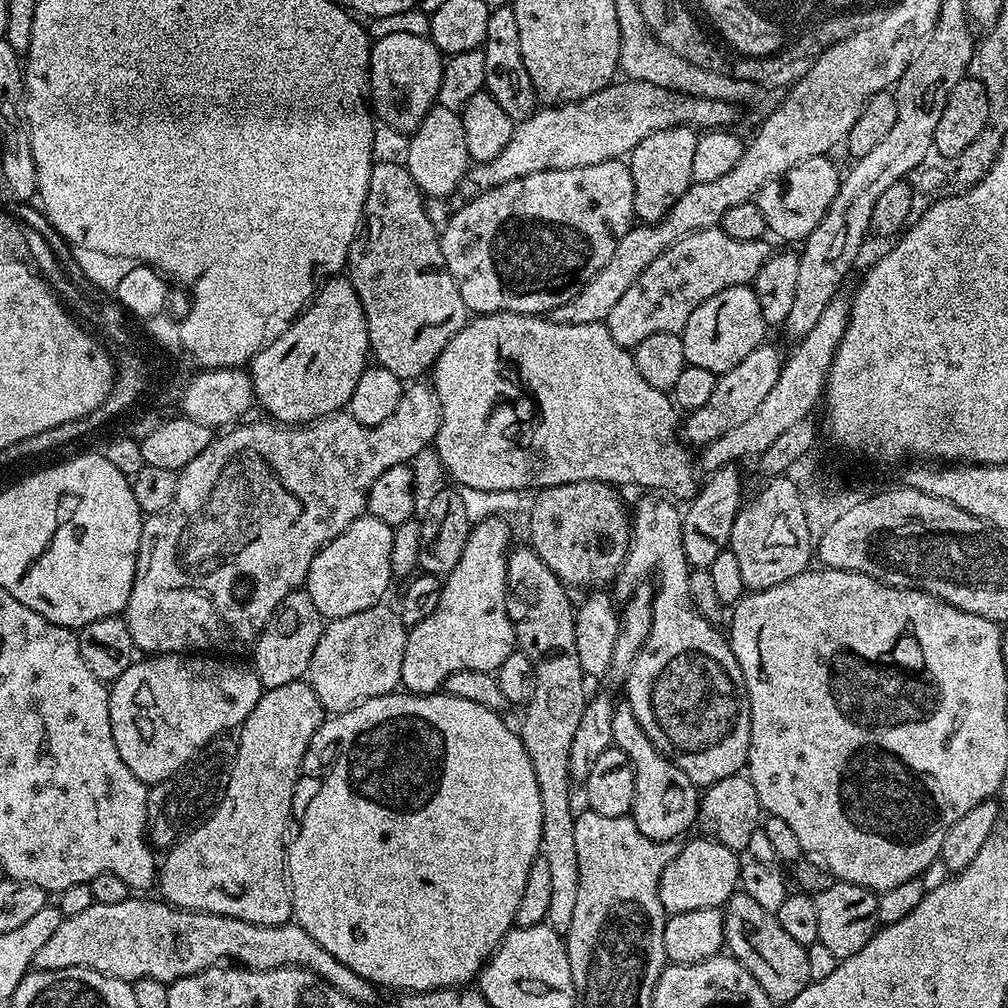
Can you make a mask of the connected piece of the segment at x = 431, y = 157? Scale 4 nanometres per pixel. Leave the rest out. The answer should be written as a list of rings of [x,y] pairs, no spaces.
[[[433,106],[415,132],[408,136],[408,141],[410,154],[406,167],[410,178],[414,178],[425,197],[448,196],[451,192],[455,193],[467,177],[470,167],[460,112]]]

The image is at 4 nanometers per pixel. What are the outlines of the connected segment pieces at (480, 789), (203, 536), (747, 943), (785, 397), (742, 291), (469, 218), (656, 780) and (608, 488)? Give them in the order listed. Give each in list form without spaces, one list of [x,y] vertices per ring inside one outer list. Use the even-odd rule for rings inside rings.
[[[397,690],[397,691],[394,691],[394,692],[390,692],[390,693],[388,693],[388,695],[386,695],[386,696],[375,696],[375,697],[374,697],[374,698],[370,698],[370,699],[369,699],[369,700],[363,700],[363,702],[362,702],[362,703],[360,703],[360,704],[356,704],[356,705],[355,705],[355,706],[353,706],[353,707],[352,707],[352,708],[351,708],[351,709],[350,709],[350,710],[346,710],[346,711],[345,711],[345,712],[342,712],[342,713],[339,713],[339,714],[336,714],[336,715],[333,715],[333,716],[332,716],[332,717],[331,717],[331,718],[328,718],[328,719],[325,719],[325,721],[324,721],[324,723],[323,723],[323,724],[321,724],[321,726],[320,726],[320,729],[318,729],[318,730],[317,730],[317,731],[316,731],[316,733],[315,733],[315,734],[314,734],[314,738],[313,738],[313,739],[312,739],[312,742],[313,742],[313,745],[315,745],[315,747],[316,747],[316,748],[317,748],[317,749],[318,749],[318,748],[319,748],[319,747],[320,747],[320,748],[324,748],[324,747],[326,747],[326,746],[327,746],[327,744],[336,744],[336,761],[334,761],[334,762],[333,762],[333,764],[332,764],[332,769],[330,769],[330,770],[329,770],[329,772],[328,772],[328,777],[326,777],[326,778],[325,778],[325,780],[324,780],[324,781],[322,781],[322,782],[321,782],[321,784],[320,784],[320,789],[318,789],[318,790],[317,790],[317,792],[316,792],[316,793],[314,793],[314,794],[313,794],[313,796],[312,796],[312,797],[310,797],[310,798],[309,798],[309,800],[308,800],[308,805],[306,805],[306,806],[305,806],[305,808],[304,808],[304,817],[302,817],[302,818],[301,818],[301,820],[300,820],[300,829],[298,829],[298,830],[297,830],[297,832],[296,832],[296,837],[294,837],[294,836],[295,836],[295,832],[294,832],[294,835],[293,835],[293,836],[292,836],[292,837],[291,837],[291,840],[290,840],[290,843],[289,843],[289,844],[288,844],[288,845],[287,845],[287,848],[286,848],[286,871],[287,871],[287,874],[288,874],[288,889],[289,889],[289,890],[290,890],[290,894],[291,894],[291,895],[292,895],[292,914],[293,914],[293,917],[294,917],[294,920],[295,920],[295,923],[297,923],[297,924],[300,924],[300,925],[301,925],[301,926],[302,926],[302,930],[306,930],[306,934],[310,934],[310,938],[314,938],[314,942],[318,942],[318,946],[326,946],[326,950],[330,950],[330,954],[334,954],[334,958],[338,958],[338,962],[346,962],[346,966],[350,966],[350,970],[354,970],[354,974],[358,974],[358,975],[359,975],[359,976],[361,976],[361,977],[362,977],[362,978],[366,978],[366,979],[367,979],[367,980],[368,980],[368,981],[370,981],[370,983],[372,983],[372,984],[375,984],[375,985],[377,985],[377,986],[379,986],[379,987],[380,987],[380,988],[381,988],[381,989],[384,989],[384,988],[401,988],[401,989],[400,989],[400,990],[399,990],[399,991],[400,991],[400,992],[401,992],[401,993],[404,993],[404,994],[407,994],[407,993],[410,993],[410,992],[429,992],[429,991],[430,991],[430,990],[438,990],[438,989],[439,989],[439,988],[459,988],[459,987],[461,987],[461,986],[468,986],[468,985],[471,985],[471,984],[472,984],[472,983],[473,983],[473,981],[475,981],[475,980],[476,980],[476,979],[477,979],[477,977],[479,977],[479,974],[480,974],[480,969],[481,969],[481,968],[483,968],[483,967],[484,967],[484,965],[485,965],[485,964],[487,964],[487,962],[488,962],[488,959],[489,959],[489,958],[490,958],[490,957],[492,957],[492,954],[493,954],[493,952],[495,952],[495,951],[496,951],[496,949],[497,949],[497,948],[499,948],[499,947],[500,947],[500,943],[502,943],[502,942],[503,942],[503,940],[504,940],[504,936],[505,936],[505,935],[506,935],[506,934],[507,934],[507,933],[508,933],[508,932],[510,932],[510,931],[512,931],[512,929],[513,929],[513,927],[514,927],[514,925],[515,925],[515,923],[516,923],[516,911],[517,911],[517,910],[518,910],[518,902],[519,902],[519,901],[520,901],[520,899],[521,899],[521,898],[522,898],[522,890],[523,890],[523,889],[524,889],[524,888],[525,888],[525,887],[526,887],[526,874],[530,874],[530,866],[531,866],[531,865],[532,865],[532,863],[533,863],[533,862],[534,862],[534,861],[535,861],[535,860],[536,860],[536,859],[538,859],[538,857],[539,857],[539,856],[540,856],[540,843],[541,843],[541,842],[542,842],[542,794],[538,794],[538,778],[534,778],[534,766],[530,766],[530,758],[529,758],[529,757],[528,757],[528,755],[527,755],[527,754],[526,754],[526,750],[525,750],[525,749],[524,749],[524,743],[523,743],[523,742],[521,742],[521,741],[520,741],[520,737],[519,737],[519,735],[517,735],[517,733],[516,733],[516,732],[515,732],[515,731],[514,731],[514,728],[513,728],[513,725],[512,725],[512,728],[511,728],[511,726],[510,726],[510,725],[508,725],[508,724],[507,724],[507,722],[506,722],[506,721],[504,721],[504,720],[503,720],[503,718],[502,718],[502,717],[500,717],[500,716],[503,716],[503,715],[501,715],[501,713],[500,713],[500,712],[499,712],[499,711],[496,711],[496,710],[493,710],[493,709],[491,709],[491,708],[487,708],[487,707],[486,707],[486,706],[482,706],[482,705],[481,705],[481,704],[479,704],[479,703],[478,703],[478,702],[470,702],[470,701],[469,701],[469,700],[467,700],[467,699],[466,699],[466,698],[458,698],[458,697],[457,697],[457,696],[449,696],[449,695],[447,695],[447,694],[413,694],[413,693],[410,693],[410,692],[405,692],[405,691],[403,691],[403,690]]]
[[[409,383],[398,402],[398,410],[394,410],[394,414],[390,414],[386,422],[378,422],[378,426],[362,426],[362,422],[347,414],[333,414],[299,426],[263,418],[264,420],[258,421],[257,424],[241,423],[239,426],[229,427],[223,434],[212,439],[210,446],[206,446],[206,450],[202,450],[202,454],[198,454],[194,462],[180,469],[174,502],[170,502],[166,510],[148,516],[141,523],[140,549],[136,555],[136,577],[126,609],[130,638],[134,638],[137,649],[144,654],[204,654],[209,650],[216,654],[244,651],[247,653],[255,645],[256,639],[260,637],[260,631],[274,614],[278,602],[282,602],[286,594],[305,587],[310,562],[314,562],[318,550],[322,550],[334,538],[338,538],[338,534],[342,534],[342,530],[346,530],[346,526],[354,523],[359,516],[365,515],[368,507],[368,491],[370,486],[374,486],[374,478],[378,478],[378,474],[383,474],[385,470],[390,470],[390,466],[412,462],[427,444],[429,447],[435,441],[436,431],[440,425],[440,403],[436,400],[436,393],[433,392],[431,383],[422,383]],[[239,572],[253,578],[253,583],[256,585],[252,602],[246,602],[245,605],[235,605],[232,601],[231,587],[234,586],[234,576],[239,575]]]
[[[739,890],[733,892],[722,911],[724,943],[730,955],[746,966],[746,970],[750,970],[754,982],[758,982],[758,986],[762,986],[762,990],[766,990],[768,997],[775,1000],[777,1005],[786,1006],[798,998],[798,994],[802,994],[802,990],[812,983],[810,965],[806,963],[807,947],[794,942],[794,938],[790,938],[790,934],[778,926],[775,912],[758,906],[750,894]]]
[[[844,292],[837,293],[826,306],[825,313],[818,318],[817,325],[810,330],[810,334],[799,337],[797,344],[800,345],[789,356],[787,353],[778,382],[774,382],[774,390],[766,394],[766,402],[762,402],[762,406],[758,406],[758,410],[754,410],[754,414],[750,414],[750,418],[746,418],[742,426],[734,426],[734,430],[722,434],[722,438],[714,438],[714,442],[699,449],[698,460],[702,468],[704,463],[705,473],[711,474],[722,466],[740,462],[743,456],[758,458],[764,453],[766,446],[772,445],[783,432],[790,430],[790,426],[802,422],[802,418],[817,411],[815,408],[821,403],[824,385],[828,383],[828,371],[832,368],[836,351],[848,325],[850,308],[849,295]]]
[[[746,284],[730,286],[726,290],[718,290],[714,298],[706,298],[694,314],[690,314],[690,322],[686,322],[682,338],[682,350],[686,350],[686,362],[694,366],[702,366],[706,370],[723,374],[734,370],[746,354],[750,354],[760,344],[765,343],[766,325],[762,318],[762,309],[758,307],[758,294]]]
[[[623,159],[598,162],[597,165],[580,165],[576,169],[546,169],[540,173],[526,174],[504,185],[494,186],[490,190],[480,192],[471,197],[448,220],[448,225],[440,232],[442,254],[446,258],[446,266],[458,286],[458,294],[462,294],[462,302],[468,307],[469,313],[483,314],[486,312],[527,312],[529,314],[550,314],[558,306],[570,302],[598,270],[602,270],[614,255],[614,246],[634,226],[634,178],[632,169]]]
[[[627,702],[616,704],[614,710],[614,726],[612,727],[612,743],[615,747],[621,748],[630,758],[634,766],[636,781],[634,782],[634,802],[632,803],[631,817],[651,840],[679,840],[685,834],[688,827],[695,825],[700,810],[701,793],[698,785],[690,782],[674,762],[670,762],[646,738],[646,730],[638,726],[638,718],[634,718],[631,706]]]
[[[587,480],[566,482],[562,486],[542,488],[535,493],[532,517],[528,520],[527,543],[536,551],[538,558],[542,558],[542,562],[546,562],[550,570],[554,570],[556,577],[565,586],[584,588],[583,590],[591,586],[608,586],[620,575],[620,568],[628,553],[632,522],[629,509],[624,509],[624,500],[616,492],[619,491],[611,484]]]

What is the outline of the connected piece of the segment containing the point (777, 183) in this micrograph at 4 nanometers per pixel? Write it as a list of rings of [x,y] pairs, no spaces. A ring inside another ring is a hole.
[[[815,156],[798,166],[794,166],[790,171],[781,176],[778,180],[771,180],[767,186],[761,190],[754,203],[762,210],[762,218],[766,218],[766,226],[769,233],[780,240],[796,240],[802,242],[822,222],[826,210],[830,210],[830,202],[834,202],[834,194],[838,194],[842,179],[841,169],[836,169],[836,164],[828,156]]]

